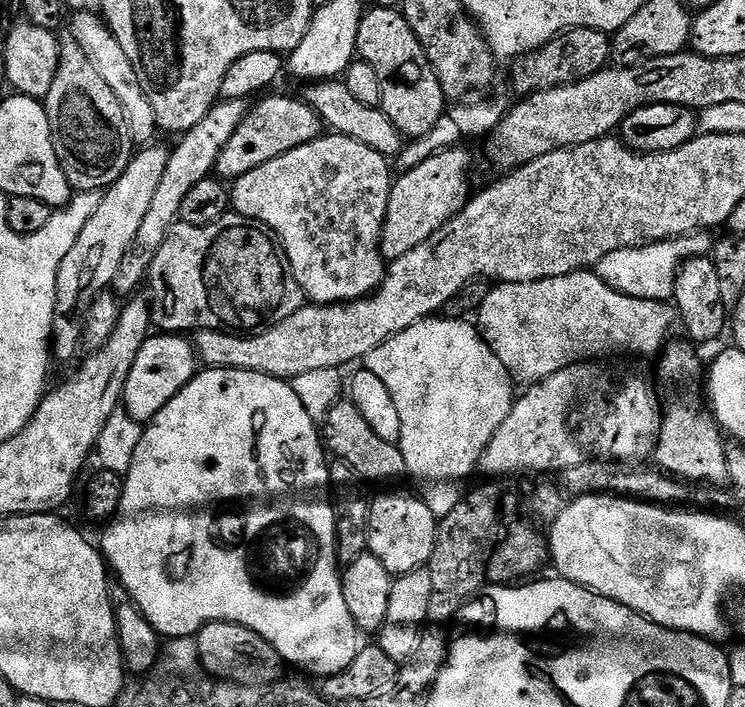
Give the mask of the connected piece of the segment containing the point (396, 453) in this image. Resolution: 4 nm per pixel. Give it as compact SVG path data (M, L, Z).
M342 398L330 406L330 414L326 414L322 421L322 439L325 449L335 459L349 464L361 481L373 480L376 484L384 484L406 473L406 458L402 458L399 443L391 444L386 442L386 438L378 438L378 434L374 434L374 429L368 425L366 418L362 418L358 406L354 406L351 399Z

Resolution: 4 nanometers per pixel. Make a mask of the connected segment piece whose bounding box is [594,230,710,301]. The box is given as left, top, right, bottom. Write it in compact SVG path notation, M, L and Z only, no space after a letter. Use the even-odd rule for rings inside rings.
M701 230L691 236L678 236L671 240L657 240L638 248L614 250L602 258L594 271L614 290L640 299L671 301L676 295L676 274L692 256L706 256L710 252L709 233Z

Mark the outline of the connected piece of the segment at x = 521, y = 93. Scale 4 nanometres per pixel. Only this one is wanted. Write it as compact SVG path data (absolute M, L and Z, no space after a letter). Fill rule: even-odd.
M570 28L548 44L542 45L537 52L528 52L525 56L516 57L511 65L512 88L517 92L517 97L523 98L547 88L582 82L582 78L590 78L590 74L598 74L609 67L611 58L612 42L609 33L593 28Z

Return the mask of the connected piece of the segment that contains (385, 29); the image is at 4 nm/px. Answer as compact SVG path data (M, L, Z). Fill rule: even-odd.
M369 7L358 26L356 56L370 62L378 70L382 81L382 102L380 108L398 126L406 138L430 134L434 126L446 115L446 97L434 74L434 66L422 46L422 42L410 30L403 11L399 7Z

